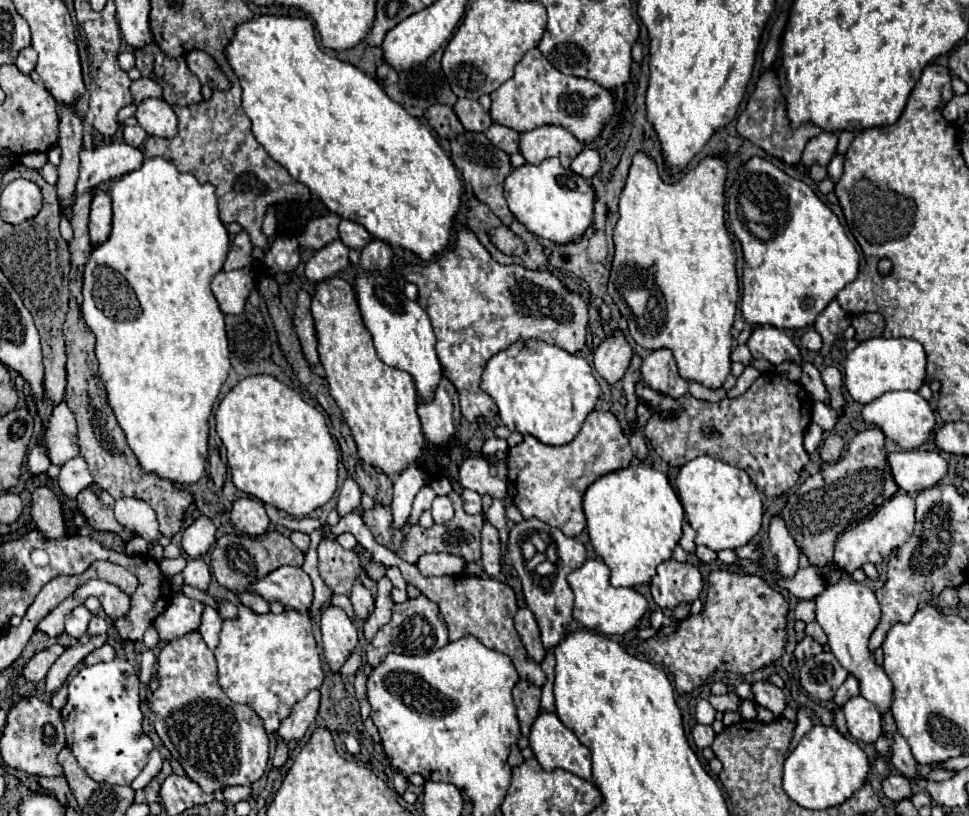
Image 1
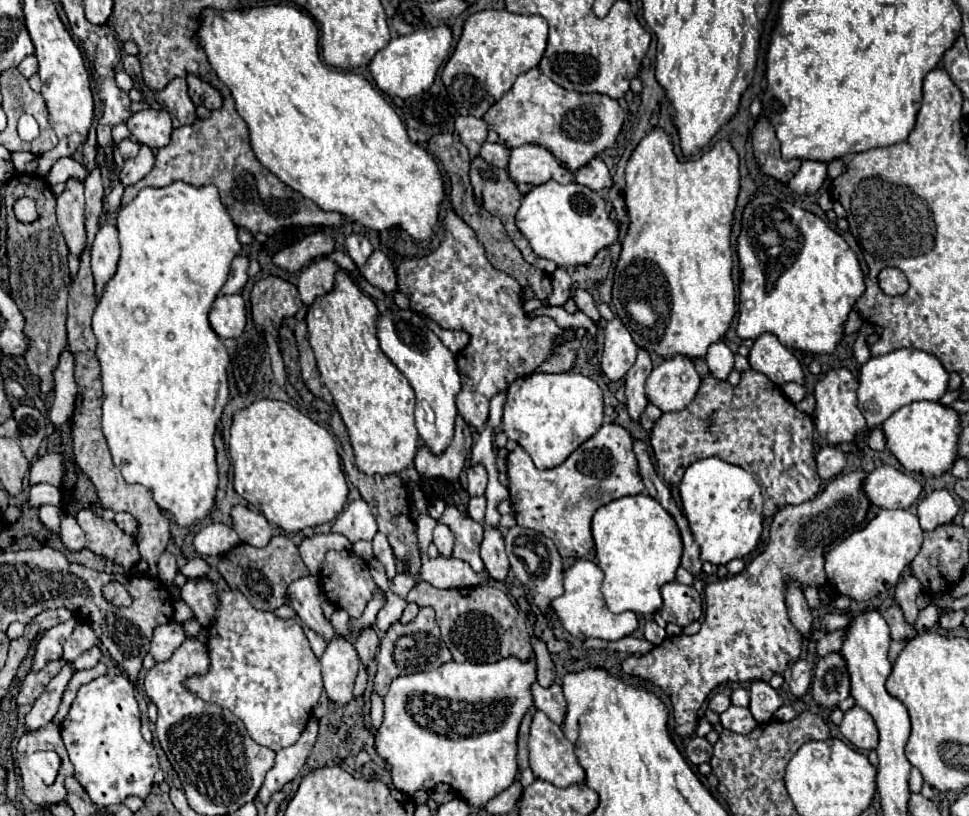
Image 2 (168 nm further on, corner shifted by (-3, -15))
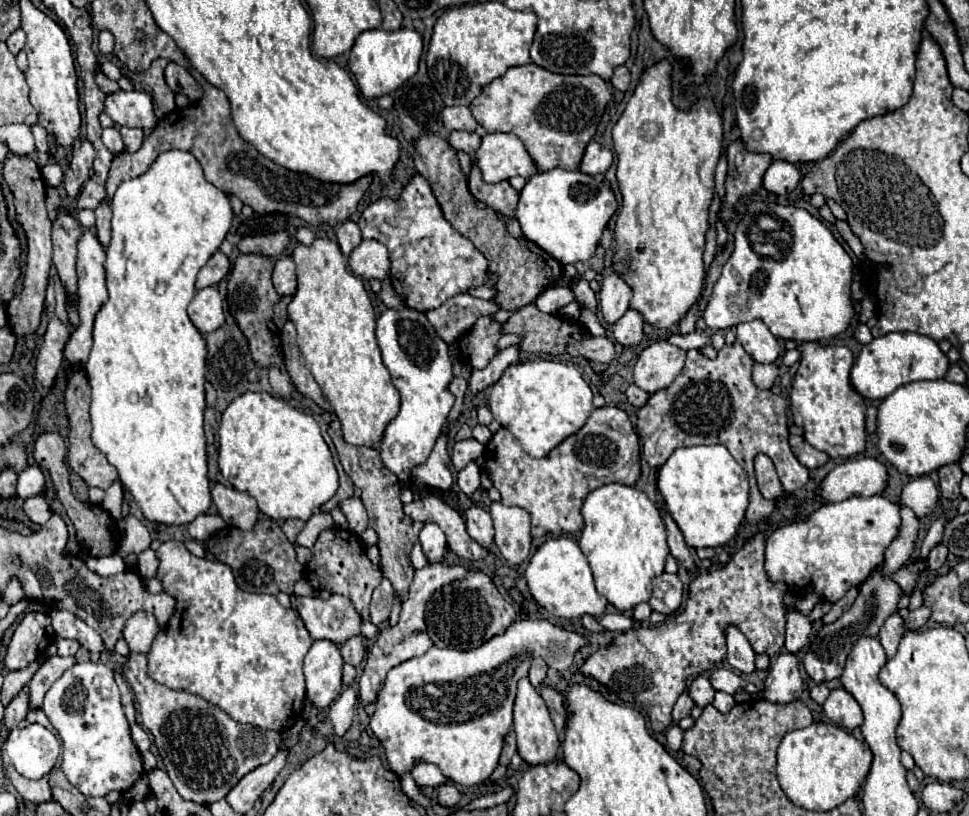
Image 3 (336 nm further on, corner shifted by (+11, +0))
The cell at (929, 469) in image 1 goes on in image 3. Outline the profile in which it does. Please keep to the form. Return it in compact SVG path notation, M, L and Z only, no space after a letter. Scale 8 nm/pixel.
M856 456L826 474L820 482L818 496L824 502L842 502L850 496L874 496L886 488L888 474L884 464L874 458Z

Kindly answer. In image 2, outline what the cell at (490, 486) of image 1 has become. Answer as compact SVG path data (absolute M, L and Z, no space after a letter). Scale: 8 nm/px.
M478 465L478 467L468 469L468 493L470 493L470 497L484 495L486 483L488 483L488 475L486 475L484 467Z

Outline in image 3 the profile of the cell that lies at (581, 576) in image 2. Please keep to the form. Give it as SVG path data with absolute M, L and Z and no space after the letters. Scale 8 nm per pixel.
M566 536L548 538L544 544L540 544L526 566L524 576L534 600L556 618L580 618L584 614L590 616L604 614L608 600L596 592L588 560L572 538Z

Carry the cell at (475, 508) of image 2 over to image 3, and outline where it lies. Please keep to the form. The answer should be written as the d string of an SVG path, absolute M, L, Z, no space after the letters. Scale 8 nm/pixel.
M476 462L466 464L466 468L462 468L462 472L458 472L458 486L468 496L474 490L478 490L478 486L480 486L480 468L476 466Z

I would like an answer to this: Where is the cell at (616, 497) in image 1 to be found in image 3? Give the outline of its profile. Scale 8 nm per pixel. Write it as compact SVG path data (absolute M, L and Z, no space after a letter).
M606 484L590 492L581 508L584 528L581 530L580 550L584 552L596 582L598 594L618 610L630 610L652 596L652 580L664 572L666 556L666 526L652 500L624 484Z

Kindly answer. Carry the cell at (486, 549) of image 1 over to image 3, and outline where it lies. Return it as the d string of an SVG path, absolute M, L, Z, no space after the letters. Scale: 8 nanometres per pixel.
M470 506L464 512L464 520L466 520L466 530L468 534L482 544L484 548L490 550L492 542L494 542L494 528L492 528L492 516L480 508L480 506Z

